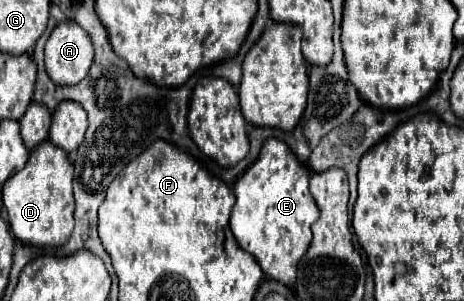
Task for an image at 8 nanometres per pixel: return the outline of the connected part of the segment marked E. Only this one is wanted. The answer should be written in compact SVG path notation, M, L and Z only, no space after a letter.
M268 139L256 163L234 185L236 205L230 215L230 229L238 245L256 257L262 271L284 285L294 285L296 265L312 241L310 227L320 217L316 201L308 191L308 179L310 171L296 159L290 147L280 139Z

